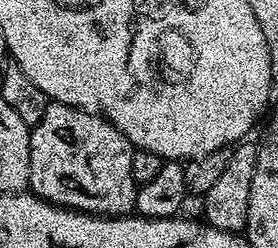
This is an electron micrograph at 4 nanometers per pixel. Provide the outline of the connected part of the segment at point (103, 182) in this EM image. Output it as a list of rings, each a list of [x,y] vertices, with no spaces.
[[[51,101],[44,117],[30,128],[29,190],[55,207],[103,217],[129,216],[140,186],[132,177],[135,150],[101,115]]]

